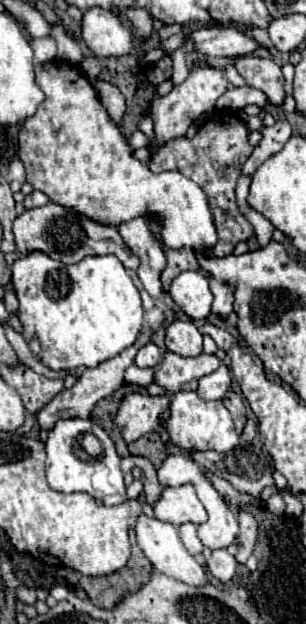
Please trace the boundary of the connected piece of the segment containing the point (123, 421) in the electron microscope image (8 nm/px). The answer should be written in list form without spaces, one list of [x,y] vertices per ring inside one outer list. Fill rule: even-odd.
[[[138,393],[126,395],[122,399],[122,405],[116,417],[116,425],[122,431],[124,441],[132,443],[144,433],[160,431],[162,443],[168,447],[171,444],[169,435],[158,423],[158,415],[162,413],[162,407],[168,405],[168,401],[170,399],[166,395],[160,395],[160,397],[148,397],[148,395],[138,395]]]

